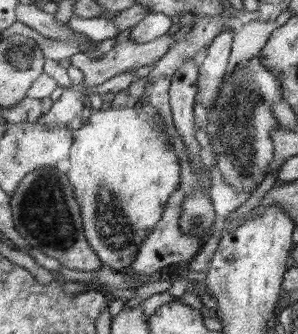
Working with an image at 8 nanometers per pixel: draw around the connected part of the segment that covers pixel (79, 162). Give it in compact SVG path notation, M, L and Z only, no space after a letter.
M131 100L124 108L95 110L81 129L73 133L68 180L78 195L82 215L86 215L85 238L97 252L103 265L115 271L130 267L142 242L162 220L168 199L180 187L180 162L166 134L166 126L157 109Z

